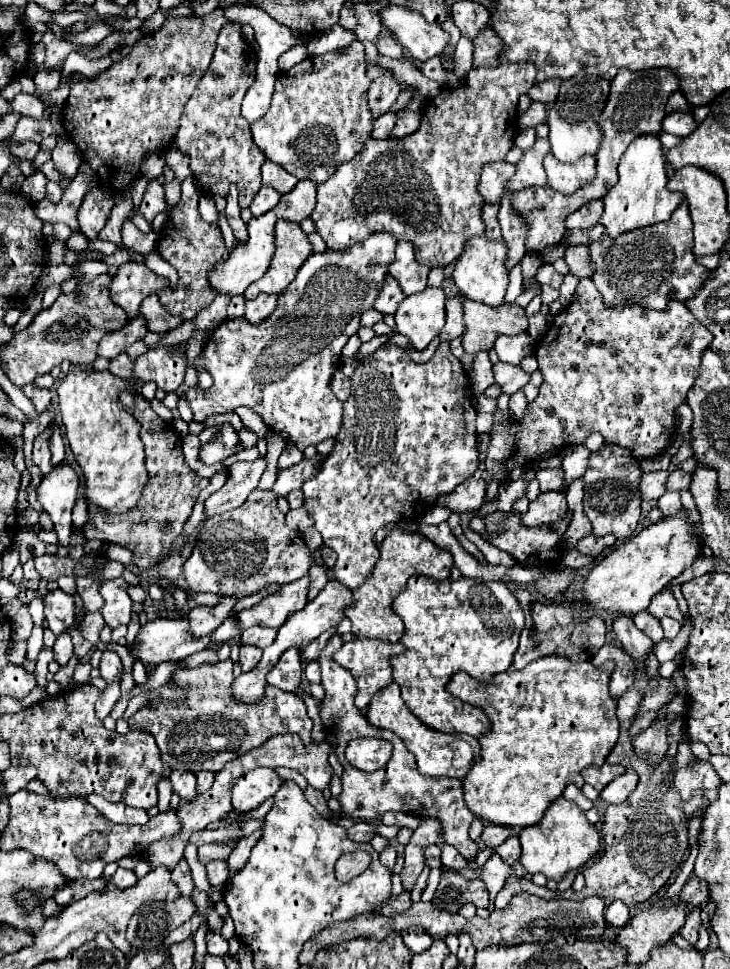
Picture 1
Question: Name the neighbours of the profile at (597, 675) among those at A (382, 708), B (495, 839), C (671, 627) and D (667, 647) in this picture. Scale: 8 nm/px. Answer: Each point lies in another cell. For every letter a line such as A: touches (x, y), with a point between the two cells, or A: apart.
A: touches (470, 768)
B: touches (502, 825)
C: apart
D: apart

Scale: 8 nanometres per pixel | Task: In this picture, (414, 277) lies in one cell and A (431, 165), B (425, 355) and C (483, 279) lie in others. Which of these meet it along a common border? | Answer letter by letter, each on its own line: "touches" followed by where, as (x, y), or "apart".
A: touches (415, 252)
B: apart
C: apart

